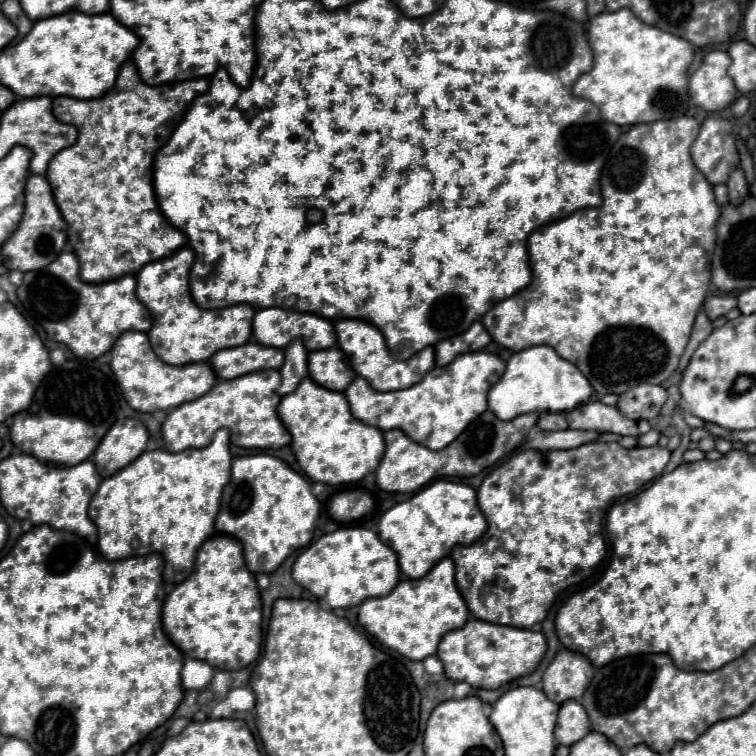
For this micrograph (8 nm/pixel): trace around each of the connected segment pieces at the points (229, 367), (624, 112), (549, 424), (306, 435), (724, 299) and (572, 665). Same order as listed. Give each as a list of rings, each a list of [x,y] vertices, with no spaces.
[[[246,342],[236,348],[216,352],[208,364],[214,368],[218,380],[232,380],[256,370],[278,370],[284,362],[284,352],[276,348],[260,346],[258,342]]]
[[[630,10],[602,12],[588,22],[588,42],[594,54],[594,66],[582,74],[572,92],[578,98],[590,100],[600,108],[606,122],[642,124],[662,118],[676,118],[690,108],[686,94],[686,72],[694,56],[694,48],[688,40],[668,34],[656,26],[648,26],[638,20]]]
[[[546,412],[546,414],[542,414],[540,420],[538,420],[538,428],[542,428],[542,430],[566,430],[568,424],[566,424],[564,414]]]
[[[304,378],[292,394],[280,400],[278,416],[292,436],[290,446],[296,454],[298,466],[314,482],[330,486],[358,482],[376,470],[384,454],[382,432],[356,420],[350,414],[348,400],[342,392],[326,390],[312,378]]]
[[[712,294],[706,298],[704,312],[708,314],[710,320],[716,320],[736,308],[736,294]]]
[[[562,648],[542,676],[542,690],[556,704],[572,698],[578,700],[592,680],[592,674],[594,668],[584,656]]]

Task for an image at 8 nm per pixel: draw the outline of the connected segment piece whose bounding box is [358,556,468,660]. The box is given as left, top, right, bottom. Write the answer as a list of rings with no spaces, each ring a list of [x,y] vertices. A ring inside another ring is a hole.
[[[440,560],[424,578],[402,580],[382,598],[368,598],[358,608],[358,624],[370,632],[382,646],[400,652],[410,660],[424,660],[436,654],[438,642],[450,630],[468,622],[466,602],[454,582],[454,560]]]

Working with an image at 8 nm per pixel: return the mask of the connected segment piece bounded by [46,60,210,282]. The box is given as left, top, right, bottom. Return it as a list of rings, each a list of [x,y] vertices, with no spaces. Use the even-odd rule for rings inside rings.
[[[132,60],[124,62],[116,86],[102,98],[96,100],[76,100],[58,96],[52,102],[54,116],[78,128],[78,140],[70,148],[60,150],[52,158],[46,170],[46,178],[52,186],[52,194],[62,218],[68,224],[68,242],[72,244],[80,260],[80,278],[84,282],[108,282],[126,274],[136,274],[148,262],[156,262],[174,254],[178,248],[186,246],[184,232],[168,226],[164,220],[152,188],[152,162],[154,154],[168,142],[174,128],[184,118],[190,102],[208,90],[208,78],[192,78],[184,82],[172,82],[170,86],[146,86]]]

